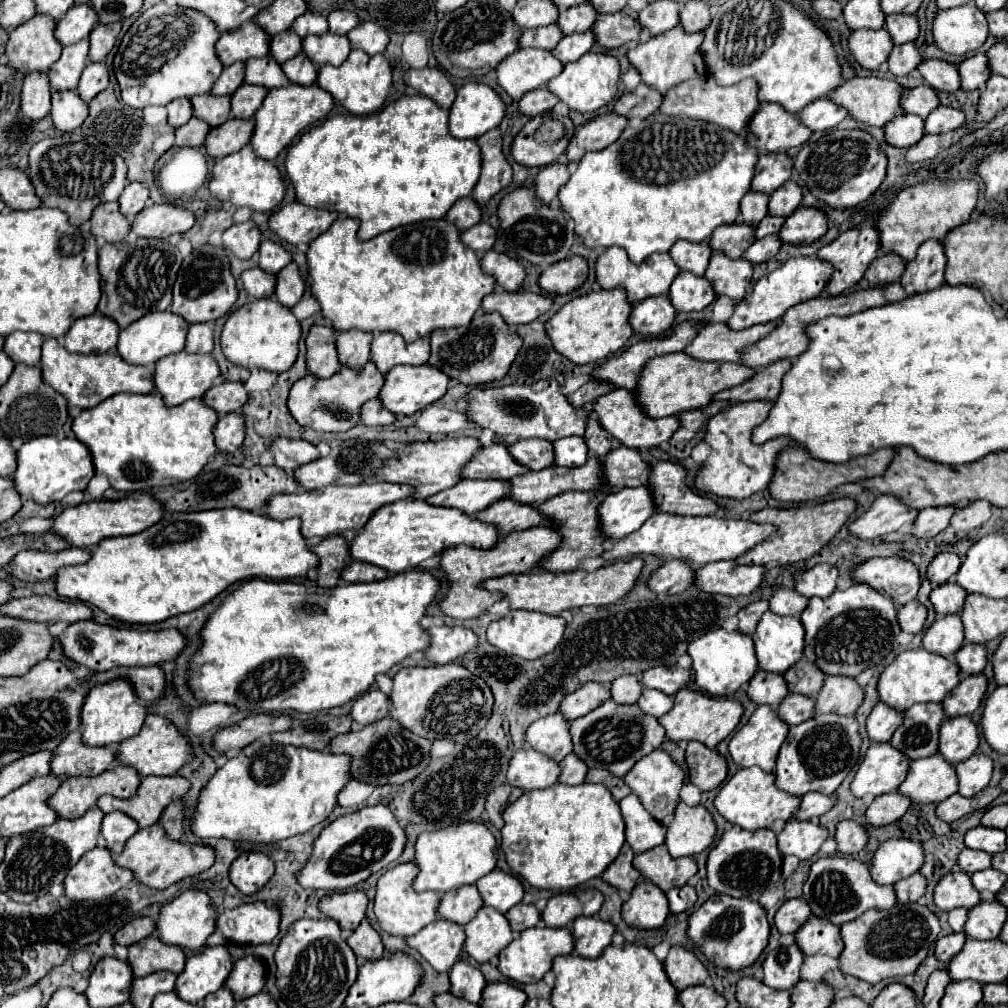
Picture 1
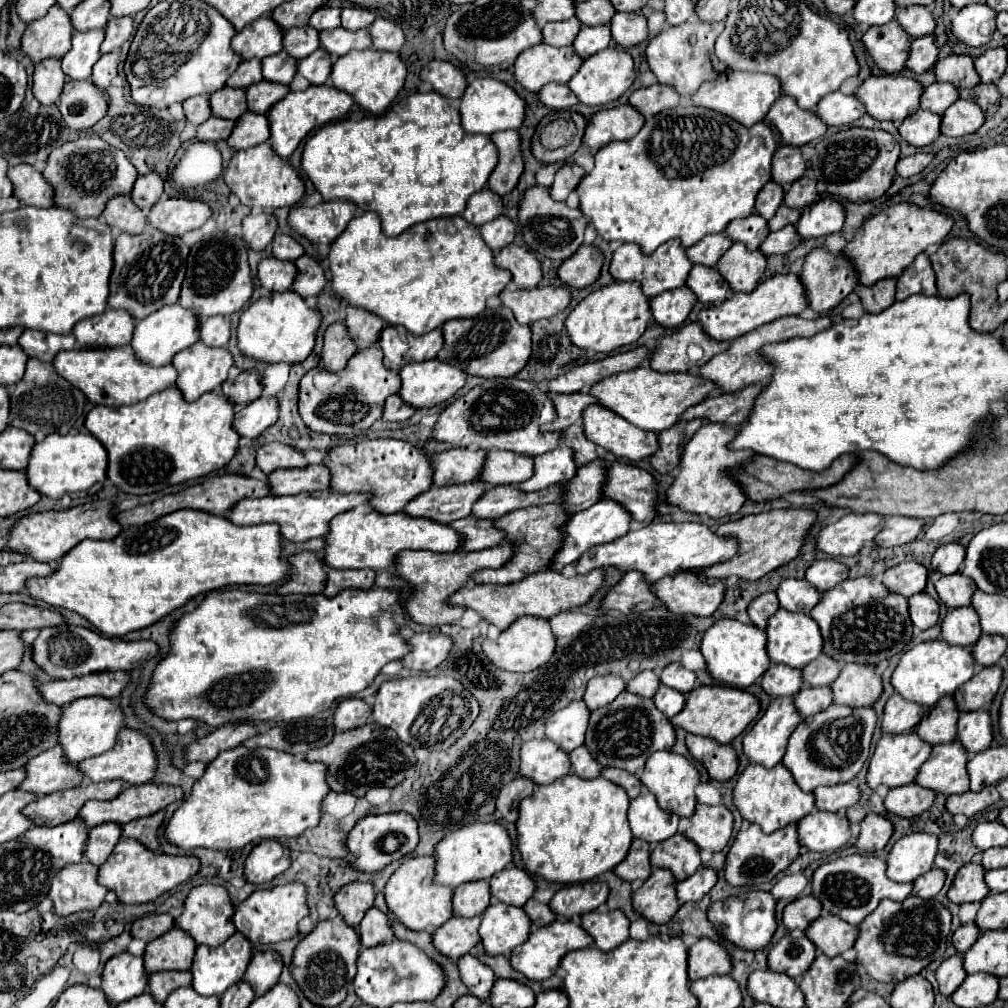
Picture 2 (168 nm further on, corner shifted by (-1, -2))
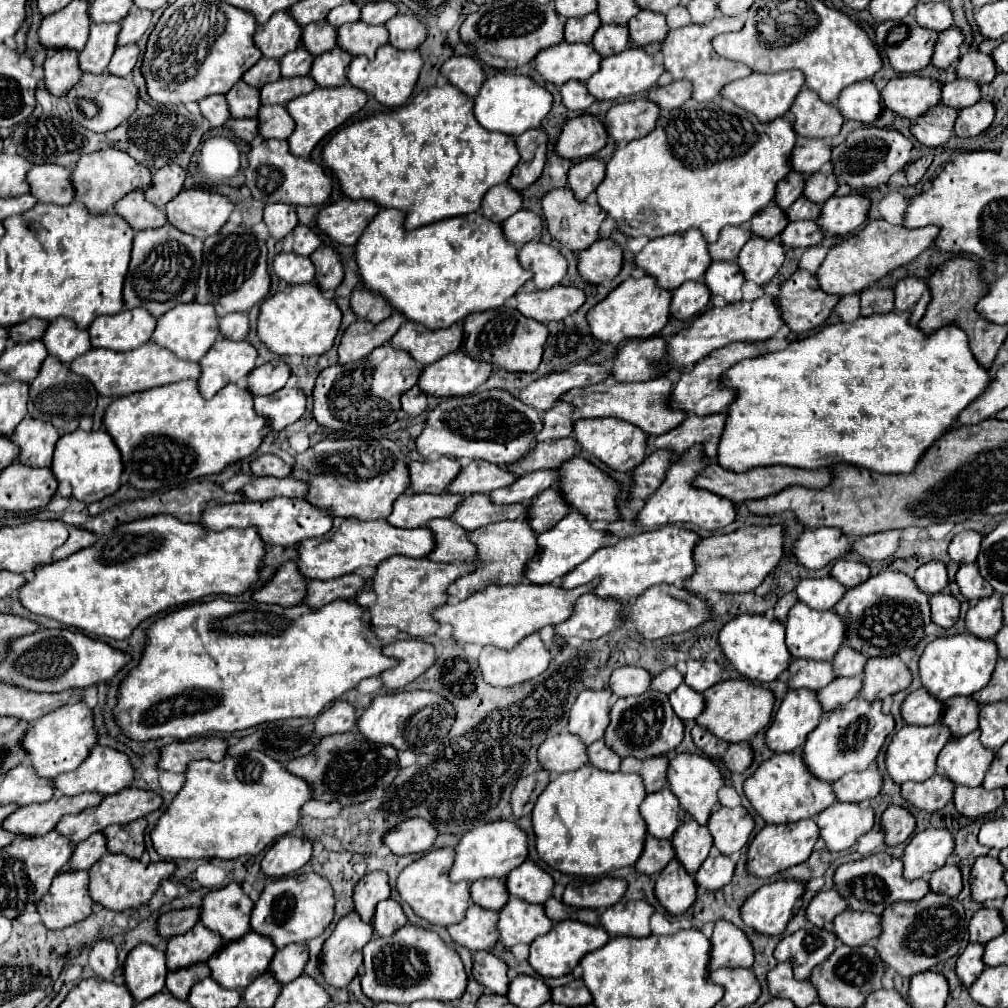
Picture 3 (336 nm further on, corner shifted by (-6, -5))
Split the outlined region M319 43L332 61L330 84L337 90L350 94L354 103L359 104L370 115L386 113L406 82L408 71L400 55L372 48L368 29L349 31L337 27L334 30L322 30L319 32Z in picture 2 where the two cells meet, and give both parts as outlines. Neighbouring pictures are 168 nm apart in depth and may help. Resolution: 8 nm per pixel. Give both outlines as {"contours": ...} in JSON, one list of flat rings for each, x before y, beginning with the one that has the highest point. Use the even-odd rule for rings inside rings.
{"contours":[[[337,27,334,30,322,30,319,32,319,43,330,55,331,61,353,50,367,50,372,47,368,29,349,31]],[[368,48,353,50,331,62,329,82,346,94,350,94,354,103,365,109,370,115,381,115,388,111,399,91,404,88,407,68,396,52,386,52]]]}

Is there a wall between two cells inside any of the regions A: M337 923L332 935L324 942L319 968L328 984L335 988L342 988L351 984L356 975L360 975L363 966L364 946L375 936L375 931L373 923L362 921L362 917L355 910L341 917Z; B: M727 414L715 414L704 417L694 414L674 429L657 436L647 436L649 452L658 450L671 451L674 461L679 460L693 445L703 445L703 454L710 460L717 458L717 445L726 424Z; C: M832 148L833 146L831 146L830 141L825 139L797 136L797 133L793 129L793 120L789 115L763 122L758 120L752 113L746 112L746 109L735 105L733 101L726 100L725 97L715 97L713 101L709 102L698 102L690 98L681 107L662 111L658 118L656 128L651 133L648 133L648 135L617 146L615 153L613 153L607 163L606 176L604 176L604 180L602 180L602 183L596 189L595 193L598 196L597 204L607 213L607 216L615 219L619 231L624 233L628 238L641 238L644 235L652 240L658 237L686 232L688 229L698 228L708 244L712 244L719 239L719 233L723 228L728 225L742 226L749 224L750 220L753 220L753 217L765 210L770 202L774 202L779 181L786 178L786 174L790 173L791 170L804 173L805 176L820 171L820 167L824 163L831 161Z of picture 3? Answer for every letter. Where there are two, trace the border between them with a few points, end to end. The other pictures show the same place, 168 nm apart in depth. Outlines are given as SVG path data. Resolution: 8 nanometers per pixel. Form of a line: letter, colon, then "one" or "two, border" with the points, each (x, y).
A: one
B: one
C: two, border (797, 136), (789, 159), (791, 169)

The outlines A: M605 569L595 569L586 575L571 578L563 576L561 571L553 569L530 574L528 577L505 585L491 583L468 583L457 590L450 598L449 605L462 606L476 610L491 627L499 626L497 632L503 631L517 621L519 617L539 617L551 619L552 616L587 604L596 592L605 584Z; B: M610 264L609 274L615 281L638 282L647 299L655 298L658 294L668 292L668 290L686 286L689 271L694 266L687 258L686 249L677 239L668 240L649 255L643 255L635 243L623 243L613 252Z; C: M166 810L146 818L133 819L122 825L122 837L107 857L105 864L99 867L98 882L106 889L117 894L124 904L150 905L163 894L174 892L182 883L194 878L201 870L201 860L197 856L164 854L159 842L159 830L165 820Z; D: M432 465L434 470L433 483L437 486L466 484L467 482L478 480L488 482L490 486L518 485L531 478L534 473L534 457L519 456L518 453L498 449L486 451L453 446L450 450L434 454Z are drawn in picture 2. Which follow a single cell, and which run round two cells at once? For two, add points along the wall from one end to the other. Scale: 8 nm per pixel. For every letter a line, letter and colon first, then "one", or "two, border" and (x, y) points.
A: one
B: one
C: two, border (122, 837), (138, 840), (149, 848), (160, 851)
D: two, border (488, 451), (483, 465), (478, 479)

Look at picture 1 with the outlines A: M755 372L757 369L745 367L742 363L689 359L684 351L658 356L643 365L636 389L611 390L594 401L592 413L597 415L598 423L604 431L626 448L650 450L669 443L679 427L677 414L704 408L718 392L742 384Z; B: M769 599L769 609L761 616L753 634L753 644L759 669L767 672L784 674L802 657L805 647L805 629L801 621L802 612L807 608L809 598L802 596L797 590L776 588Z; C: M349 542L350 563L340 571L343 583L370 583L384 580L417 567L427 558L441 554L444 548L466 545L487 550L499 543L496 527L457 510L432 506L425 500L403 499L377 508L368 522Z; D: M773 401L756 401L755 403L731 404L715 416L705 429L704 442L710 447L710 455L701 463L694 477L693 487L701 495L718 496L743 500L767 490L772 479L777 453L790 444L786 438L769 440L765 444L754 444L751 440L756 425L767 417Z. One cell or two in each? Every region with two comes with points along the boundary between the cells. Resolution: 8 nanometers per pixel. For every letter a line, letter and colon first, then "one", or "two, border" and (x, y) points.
A: two, border (633, 390), (633, 397), (637, 405), (646, 415), (652, 418), (669, 415), (676, 416)
B: two, border (768, 609), (780, 615), (796, 615), (800, 617)
C: two, border (351, 561), (372, 563), (385, 569), (390, 574)
D: one

